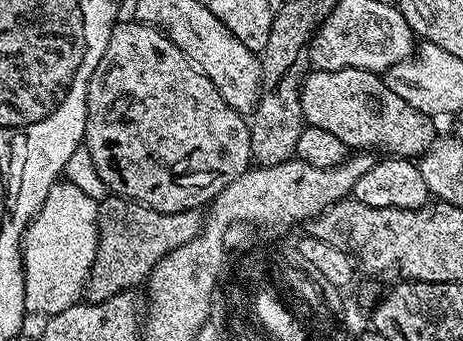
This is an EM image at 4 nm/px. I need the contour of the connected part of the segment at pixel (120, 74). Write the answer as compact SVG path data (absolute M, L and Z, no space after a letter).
M122 19L115 24L112 35L108 39L108 47L90 80L90 86L86 92L84 145L89 154L92 155L92 160L100 173L100 178L103 179L107 190L111 194L127 197L129 201L139 201L141 205L147 205L161 213L179 213L189 209L201 210L203 207L209 206L214 197L220 195L220 191L224 191L224 187L228 187L228 183L232 183L232 179L236 179L240 174L251 168L250 127L247 118L232 107L228 107L228 103L220 95L217 87L159 29L154 29L151 25L146 25L143 21L137 19L129 20Z

